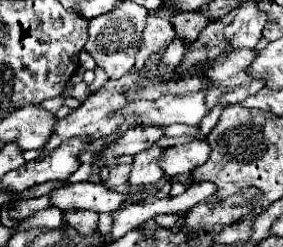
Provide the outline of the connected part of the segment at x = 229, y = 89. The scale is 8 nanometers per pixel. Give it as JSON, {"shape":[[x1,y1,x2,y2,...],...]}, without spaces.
{"shape":[[232,49,214,61,214,69,208,73,214,85,206,89,206,103,210,109,218,103,240,103,266,85,264,77,254,77,248,71,256,55,256,49]]}

